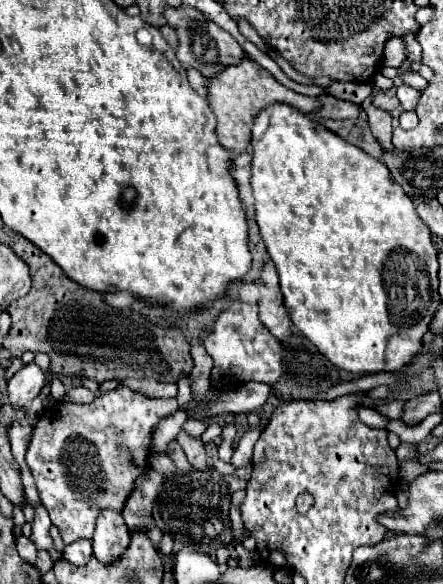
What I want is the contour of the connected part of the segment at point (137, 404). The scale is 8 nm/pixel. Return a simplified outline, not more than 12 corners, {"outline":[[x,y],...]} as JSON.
{"outline":[[127,386],[41,414],[25,460],[65,544],[123,510],[157,420]]}

